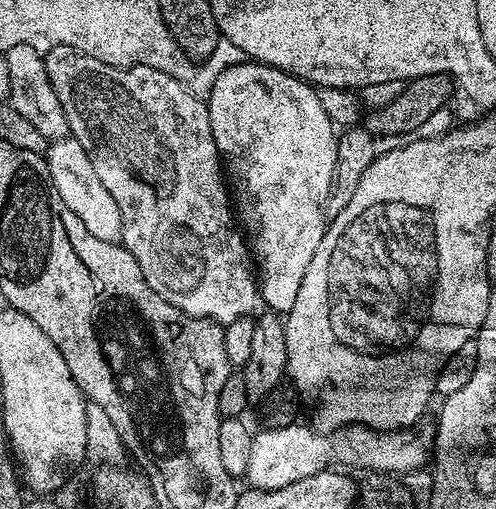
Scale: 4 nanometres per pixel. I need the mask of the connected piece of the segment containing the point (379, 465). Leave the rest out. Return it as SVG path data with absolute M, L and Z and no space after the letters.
M300 421L274 427L271 429L257 430L252 437L250 445L250 465L246 465L247 486L254 491L269 491L282 489L282 485L294 485L294 481L302 481L302 477L310 477L319 471L332 468L352 469L348 467L365 467L368 473L391 473L396 477L404 477L407 471L416 471L424 462L429 462L430 452L434 447L431 434L423 435L420 429L405 429L403 431L374 431L371 427L359 425L349 426L335 433L321 433L311 426L303 427Z

